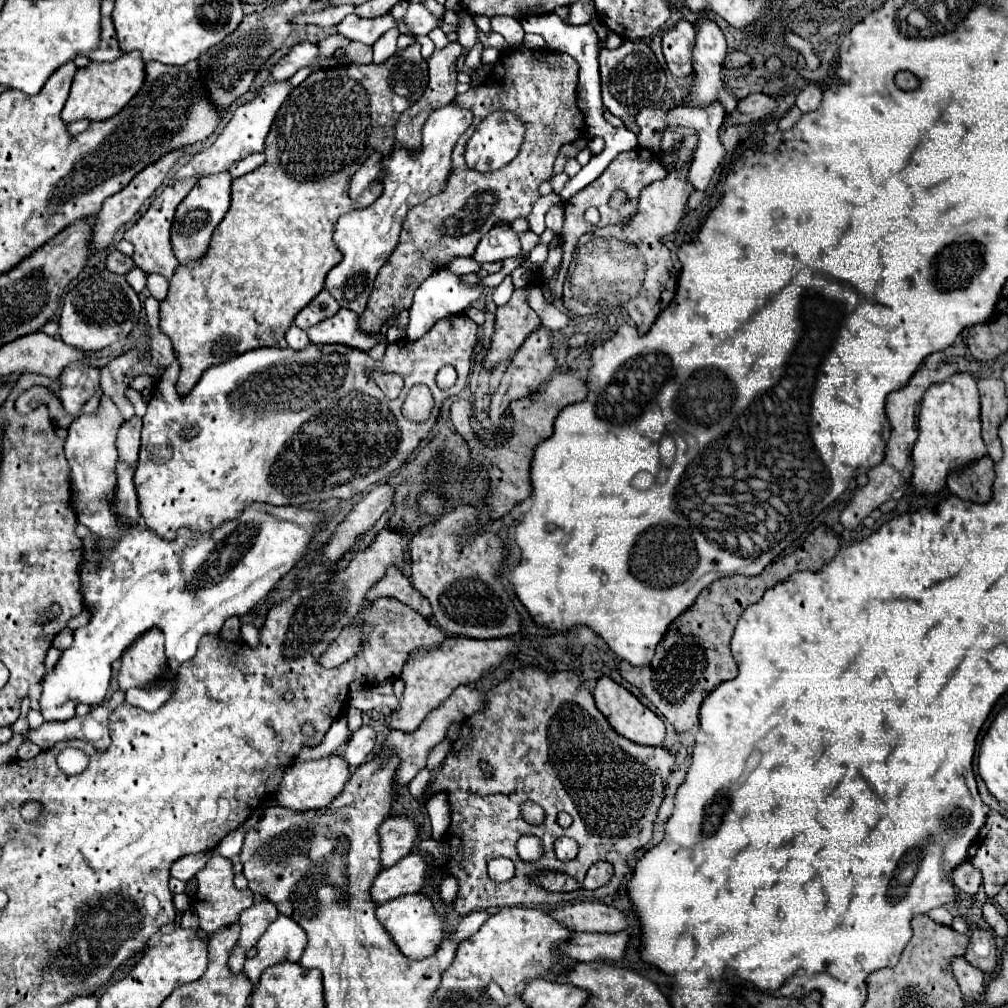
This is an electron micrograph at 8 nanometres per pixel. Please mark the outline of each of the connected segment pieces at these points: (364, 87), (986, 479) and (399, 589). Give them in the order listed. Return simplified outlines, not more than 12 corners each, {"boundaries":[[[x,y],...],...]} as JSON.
{"boundaries":[[[419,43],[311,73],[231,185],[161,331],[189,393],[285,347],[349,183],[427,89]],[[981,457],[951,473],[953,495],[987,503],[995,481],[993,461]],[[389,567],[367,593],[365,605],[393,597],[431,619],[429,601],[405,573]]]}

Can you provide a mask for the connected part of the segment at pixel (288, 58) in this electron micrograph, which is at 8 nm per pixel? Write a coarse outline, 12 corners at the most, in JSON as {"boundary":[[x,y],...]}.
{"boundary":[[295,43],[271,67],[275,81],[291,79],[301,67],[317,61],[313,43]]}

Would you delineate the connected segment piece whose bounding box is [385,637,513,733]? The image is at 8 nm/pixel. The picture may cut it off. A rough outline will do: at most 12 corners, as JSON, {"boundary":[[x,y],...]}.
{"boundary":[[447,639],[403,665],[389,729],[413,733],[459,685],[475,683],[511,639]]}

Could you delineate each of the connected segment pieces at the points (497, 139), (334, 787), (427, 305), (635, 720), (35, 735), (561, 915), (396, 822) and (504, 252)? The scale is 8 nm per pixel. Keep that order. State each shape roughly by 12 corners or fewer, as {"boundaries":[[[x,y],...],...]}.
{"boundaries":[[[491,113],[467,143],[467,167],[495,171],[521,149],[515,113]],[[341,755],[293,761],[273,799],[295,813],[321,809],[349,775]],[[421,283],[409,309],[407,339],[467,311],[481,289],[457,293]],[[609,677],[593,689],[611,729],[637,745],[663,745],[665,725]],[[79,717],[43,723],[29,741],[49,749],[79,737]],[[579,901],[551,909],[569,931],[617,933],[627,919],[615,907]],[[409,817],[379,825],[381,867],[411,853],[417,825]],[[509,223],[495,225],[477,245],[475,261],[524,259]]]}

